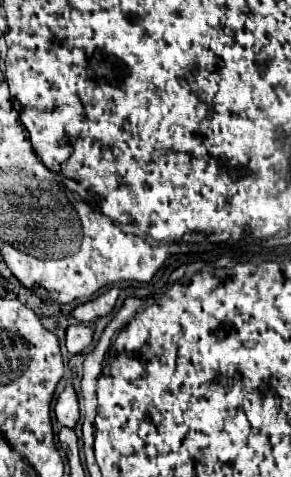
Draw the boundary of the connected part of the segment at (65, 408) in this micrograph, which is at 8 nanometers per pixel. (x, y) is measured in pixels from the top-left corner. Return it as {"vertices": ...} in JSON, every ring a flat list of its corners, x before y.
{"vertices":[[69,381,67,387,63,389,63,393,57,397,57,405,55,405,55,415,57,421,65,427,75,427,77,419,79,419,79,401,77,401,77,391,73,387,73,383]]}

